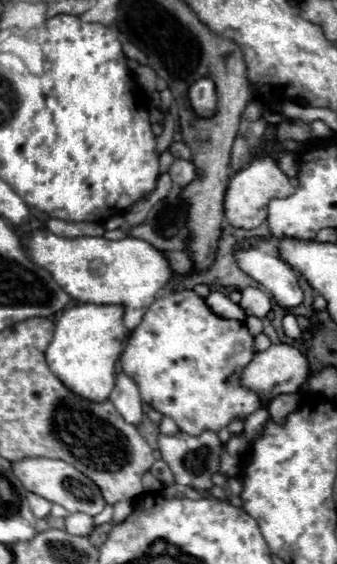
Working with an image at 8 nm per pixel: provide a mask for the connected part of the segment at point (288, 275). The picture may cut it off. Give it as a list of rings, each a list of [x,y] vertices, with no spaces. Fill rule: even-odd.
[[[246,246],[234,250],[234,260],[238,268],[260,282],[282,308],[294,308],[302,304],[304,294],[298,286],[298,274],[280,256]]]

